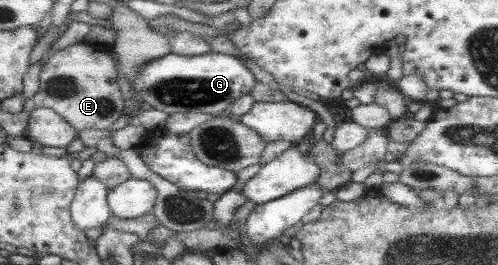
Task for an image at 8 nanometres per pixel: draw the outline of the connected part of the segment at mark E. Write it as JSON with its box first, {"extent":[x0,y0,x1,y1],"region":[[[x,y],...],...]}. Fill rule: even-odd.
{"extent":[23,42,125,131],"region":[[[78,42],[76,47],[68,47],[68,51],[64,53],[66,57],[72,55],[72,59],[62,59],[58,57],[58,51],[55,51],[52,59],[45,60],[39,71],[38,90],[24,100],[23,110],[46,107],[57,113],[76,131],[86,128],[107,129],[118,117],[124,115],[125,108],[116,82],[115,59],[106,48],[91,48],[82,42]],[[66,61],[72,61],[72,65],[66,65]]]}

